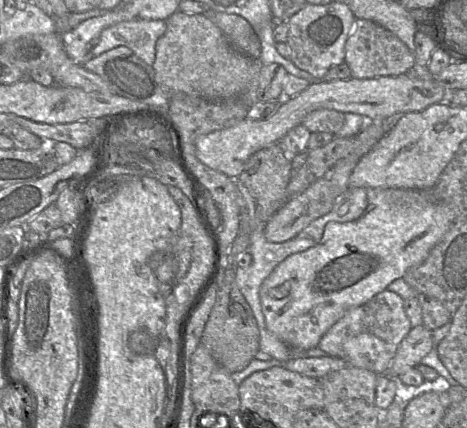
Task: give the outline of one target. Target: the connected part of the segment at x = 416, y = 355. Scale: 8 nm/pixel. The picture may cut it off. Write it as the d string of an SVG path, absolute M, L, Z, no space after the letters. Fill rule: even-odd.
M424 325L413 327L399 344L389 368L389 374L397 378L411 367L421 363L433 347L432 331Z

